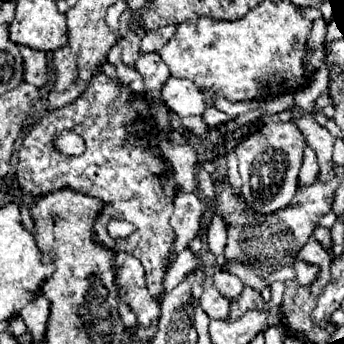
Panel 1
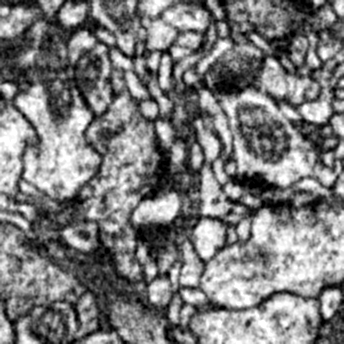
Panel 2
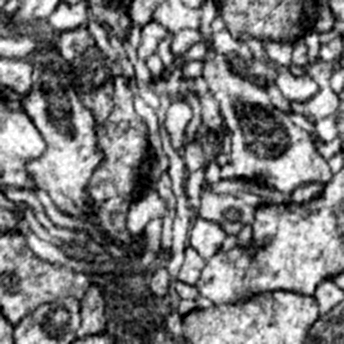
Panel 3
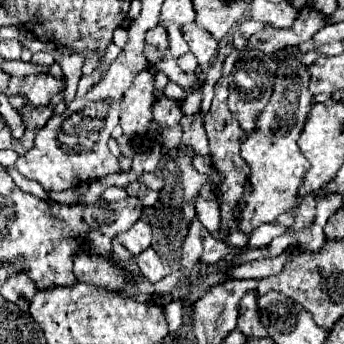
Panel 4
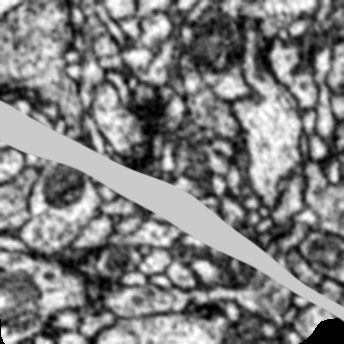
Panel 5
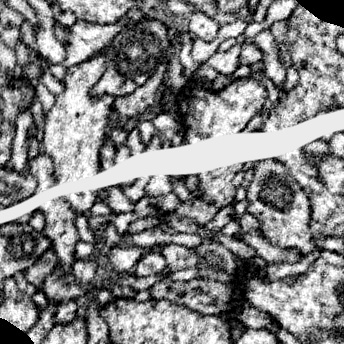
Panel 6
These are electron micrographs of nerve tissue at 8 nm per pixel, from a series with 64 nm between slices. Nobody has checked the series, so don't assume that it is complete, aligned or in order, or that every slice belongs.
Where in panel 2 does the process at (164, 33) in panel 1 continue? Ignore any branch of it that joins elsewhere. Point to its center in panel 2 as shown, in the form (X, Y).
(196, 297)

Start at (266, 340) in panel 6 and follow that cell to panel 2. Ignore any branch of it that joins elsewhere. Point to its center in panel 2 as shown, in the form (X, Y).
(331, 299)

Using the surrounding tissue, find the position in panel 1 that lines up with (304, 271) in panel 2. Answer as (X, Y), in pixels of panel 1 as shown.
(261, 33)

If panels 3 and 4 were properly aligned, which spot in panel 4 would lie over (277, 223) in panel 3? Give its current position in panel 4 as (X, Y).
(66, 223)

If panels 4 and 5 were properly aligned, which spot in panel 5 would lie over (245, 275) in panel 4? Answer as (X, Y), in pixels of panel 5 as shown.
(283, 231)

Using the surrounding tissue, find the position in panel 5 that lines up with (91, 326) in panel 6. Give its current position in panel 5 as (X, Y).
(237, 331)

